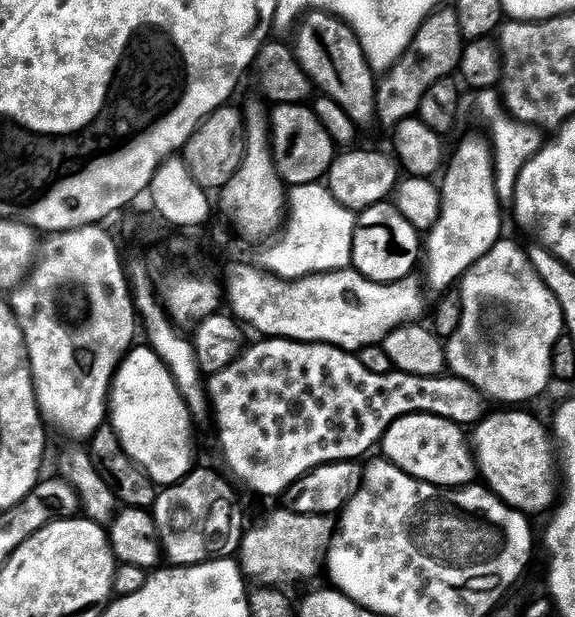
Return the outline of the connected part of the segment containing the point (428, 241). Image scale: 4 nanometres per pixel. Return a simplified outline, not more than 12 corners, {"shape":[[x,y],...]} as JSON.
{"shape":[[465,139],[442,175],[425,238],[450,291],[501,241],[495,155]]}

